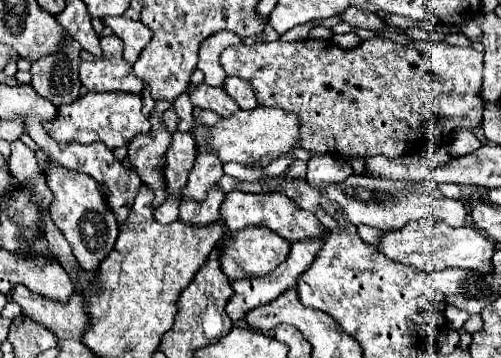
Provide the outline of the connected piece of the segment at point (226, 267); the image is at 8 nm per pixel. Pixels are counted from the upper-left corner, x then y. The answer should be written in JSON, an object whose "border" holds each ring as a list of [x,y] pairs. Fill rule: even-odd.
{"border":[[[255,227],[255,229],[231,233],[231,237],[221,247],[223,247],[221,269],[231,281],[235,281],[235,279],[243,279],[243,277],[263,277],[263,275],[275,271],[287,259],[291,243],[281,239],[277,233],[273,233],[265,227]]]}

